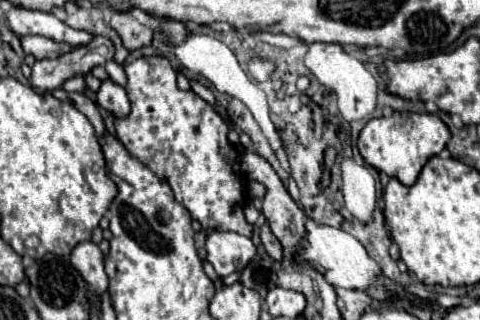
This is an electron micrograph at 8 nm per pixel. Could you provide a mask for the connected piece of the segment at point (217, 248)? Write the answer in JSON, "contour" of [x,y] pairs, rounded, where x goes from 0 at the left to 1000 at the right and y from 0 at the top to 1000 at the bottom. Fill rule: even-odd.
{"contour":[[[446,719],[429,744],[429,788],[450,856],[467,869],[483,850],[500,850],[529,806],[533,769],[521,744],[492,725]]]}

